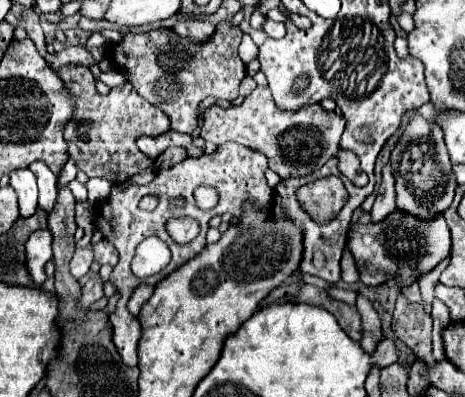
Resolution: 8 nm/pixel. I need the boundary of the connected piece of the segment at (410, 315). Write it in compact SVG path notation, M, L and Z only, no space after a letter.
M398 296L394 318L396 338L409 347L417 359L424 360L429 367L437 361L432 355L432 318L426 314L422 304L412 304L404 296Z

